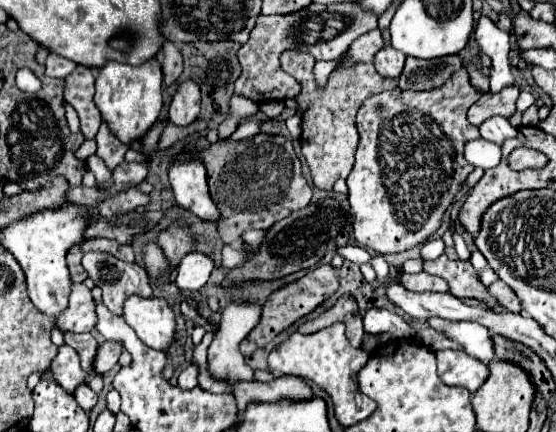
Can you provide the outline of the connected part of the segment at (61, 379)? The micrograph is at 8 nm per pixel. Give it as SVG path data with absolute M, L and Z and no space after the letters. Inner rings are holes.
M61 345L57 357L51 361L49 371L53 373L55 381L69 393L75 391L79 381L87 381L87 373L83 373L79 365L79 355L69 345Z

